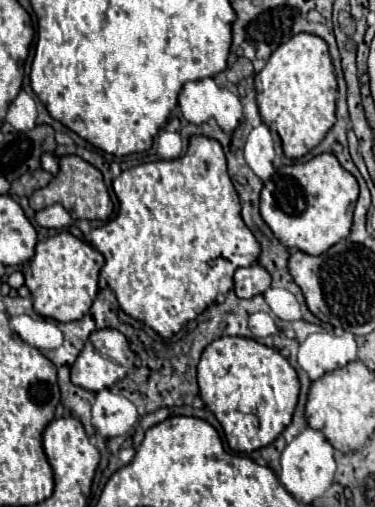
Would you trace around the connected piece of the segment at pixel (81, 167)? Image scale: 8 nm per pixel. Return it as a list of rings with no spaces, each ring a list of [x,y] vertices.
[[[77,155],[61,157],[59,159],[59,173],[49,181],[47,187],[37,189],[29,197],[29,207],[33,211],[41,211],[53,203],[61,203],[67,209],[67,213],[71,213],[71,217],[75,221],[79,221],[79,219],[89,219],[89,221],[107,219],[113,213],[113,203],[111,203],[107,187],[103,183],[101,171]]]

